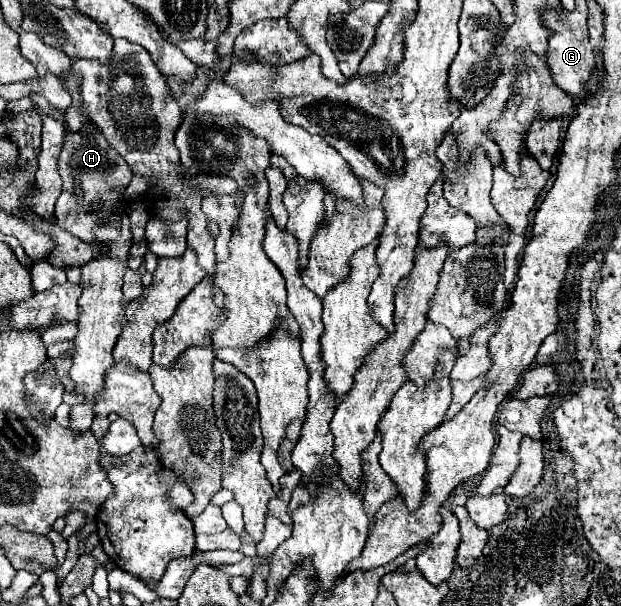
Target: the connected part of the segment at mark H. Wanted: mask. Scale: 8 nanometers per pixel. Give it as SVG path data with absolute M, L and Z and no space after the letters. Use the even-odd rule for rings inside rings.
M87 128L83 132L65 132L61 154L57 158L59 174L63 178L63 192L55 204L55 220L61 228L73 232L73 236L81 240L93 240L93 226L97 224L113 224L119 226L121 218L127 214L125 206L125 190L131 182L131 168L125 164L121 154L107 144L103 132L97 128ZM73 188L83 190L81 196L75 194Z

